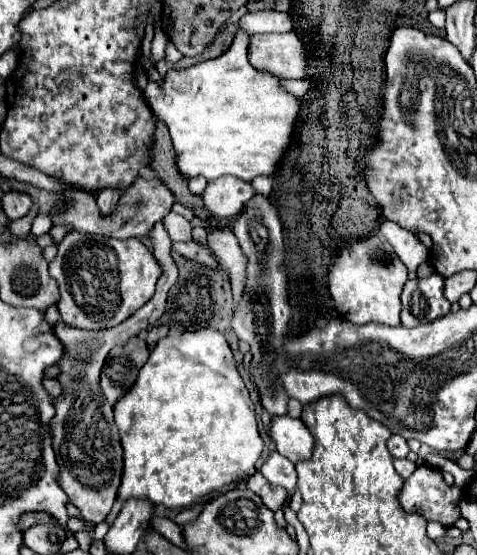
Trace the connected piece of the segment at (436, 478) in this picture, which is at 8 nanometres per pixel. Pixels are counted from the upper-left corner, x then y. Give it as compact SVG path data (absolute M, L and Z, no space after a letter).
M419 465L405 481L399 501L405 511L423 511L427 521L439 521L445 527L451 527L461 517L455 513L455 503L461 499L461 493L461 487L445 485L441 471Z

